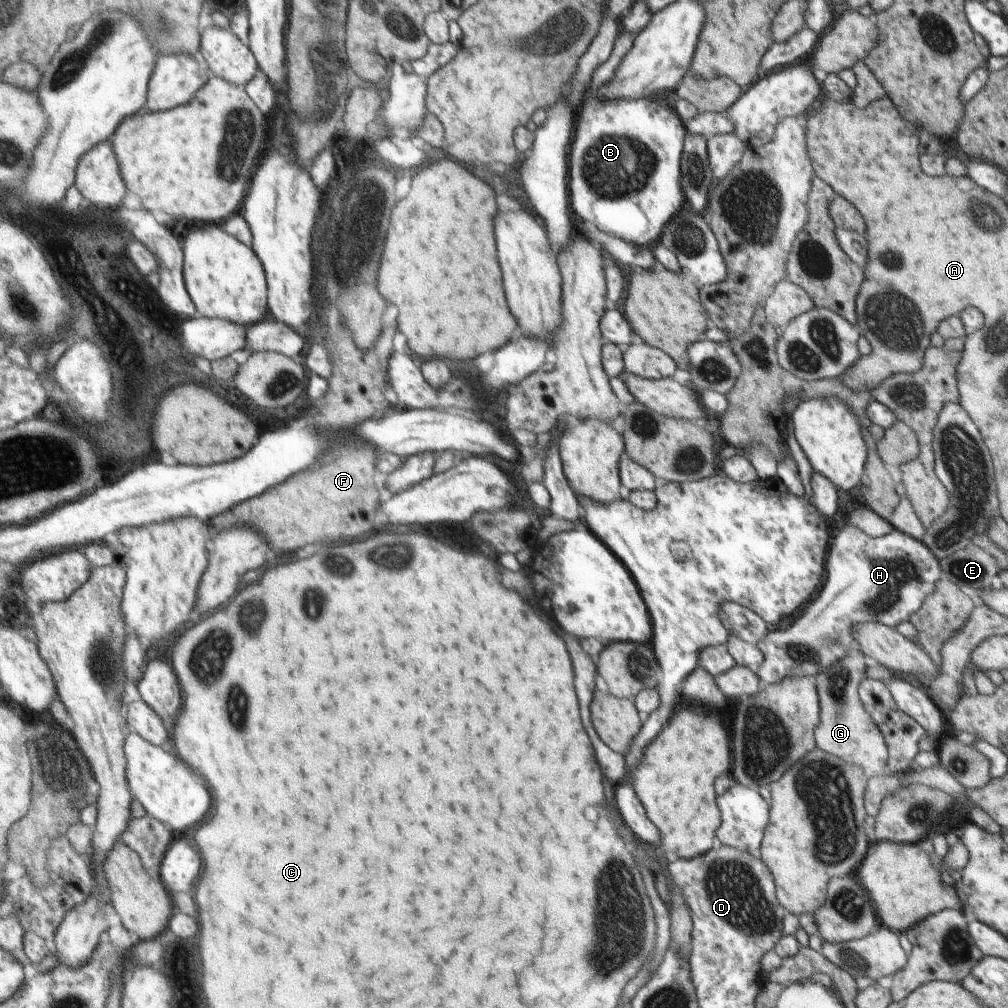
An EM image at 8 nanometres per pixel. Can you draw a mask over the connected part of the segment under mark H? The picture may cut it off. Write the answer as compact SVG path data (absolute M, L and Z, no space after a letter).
M846 524L837 531L836 538L832 540L832 546L829 551L829 564L825 563L825 588L821 588L821 592L817 592L817 600L813 600L813 604L809 604L809 608L805 608L805 614L801 612L801 616L795 618L795 622L791 622L791 626L787 626L785 630L776 630L775 632L769 632L767 636L756 644L756 647L762 652L763 662L754 670L756 675L759 677L761 684L771 685L781 683L785 679L790 677L813 677L819 673L823 673L830 667L837 668L839 661L841 661L849 651L858 650L858 646L851 642L852 633L854 632L851 627L855 627L858 624L875 623L895 629L901 622L909 620L910 616L917 612L922 606L922 601L925 600L926 595L931 595L934 590L934 585L941 579L942 570L940 568L939 559L937 556L921 541L906 535L903 532L897 531L896 529L891 531L889 534L879 536L879 538L871 538L867 536L865 532L859 528Z

